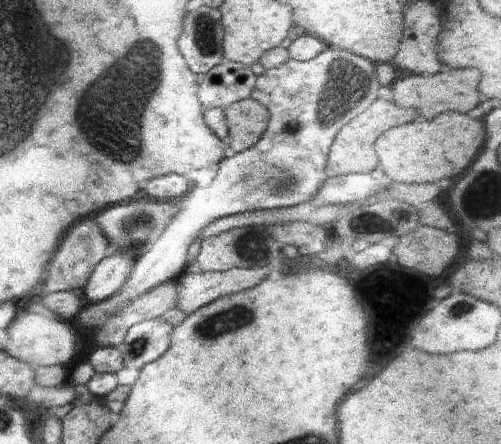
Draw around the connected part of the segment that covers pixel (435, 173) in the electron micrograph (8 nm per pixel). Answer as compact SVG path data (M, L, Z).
M444 111L442 115L430 119L430 121L422 121L422 123L408 123L408 125L402 125L402 127L394 127L386 133L382 133L378 139L376 139L376 155L378 155L378 161L380 161L380 167L382 171L392 177L394 181L402 181L402 183L416 183L416 181L426 181L426 183L432 183L432 181L442 181L442 177L454 177L454 135L458 135L458 129L460 127L468 127L468 135L464 135L464 141L468 137L468 143L470 143L470 137L480 139L480 145L484 141L484 129L478 121L470 119L468 115L454 115L454 111Z

